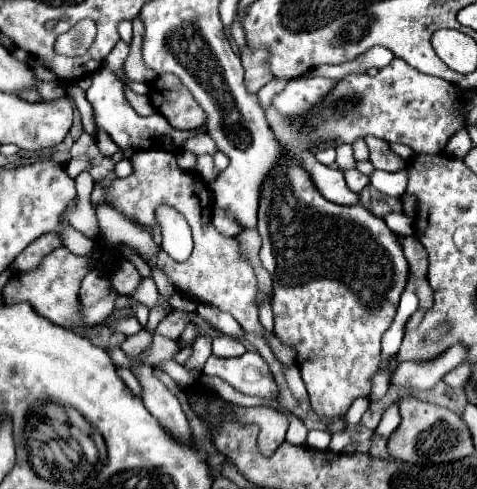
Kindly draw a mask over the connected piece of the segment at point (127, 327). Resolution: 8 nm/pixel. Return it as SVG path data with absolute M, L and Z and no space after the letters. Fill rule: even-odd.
M127 316L127 318L117 318L117 320L109 322L107 328L109 328L111 332L119 332L119 334L131 336L131 334L137 334L143 326L137 322L135 316Z

